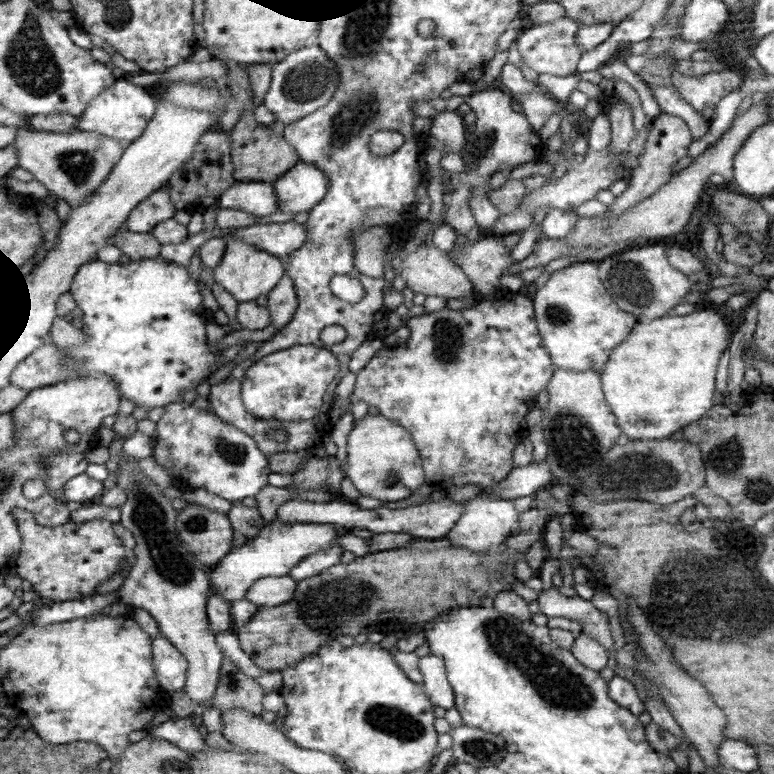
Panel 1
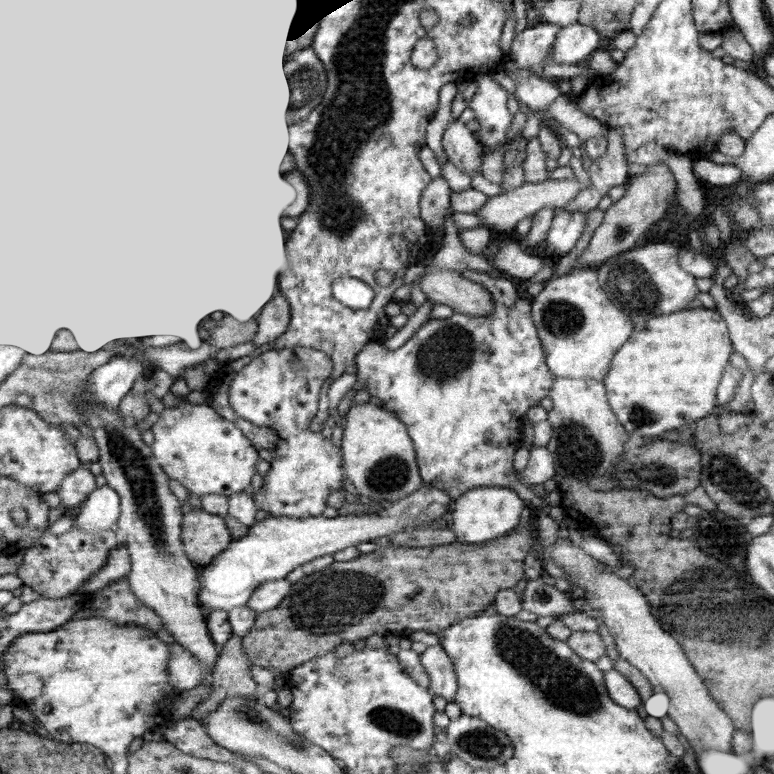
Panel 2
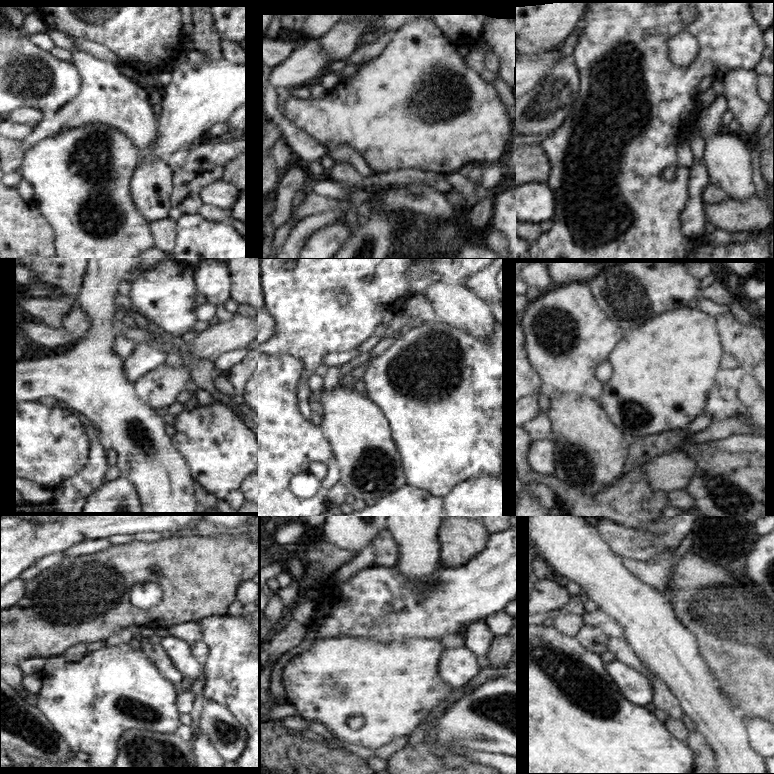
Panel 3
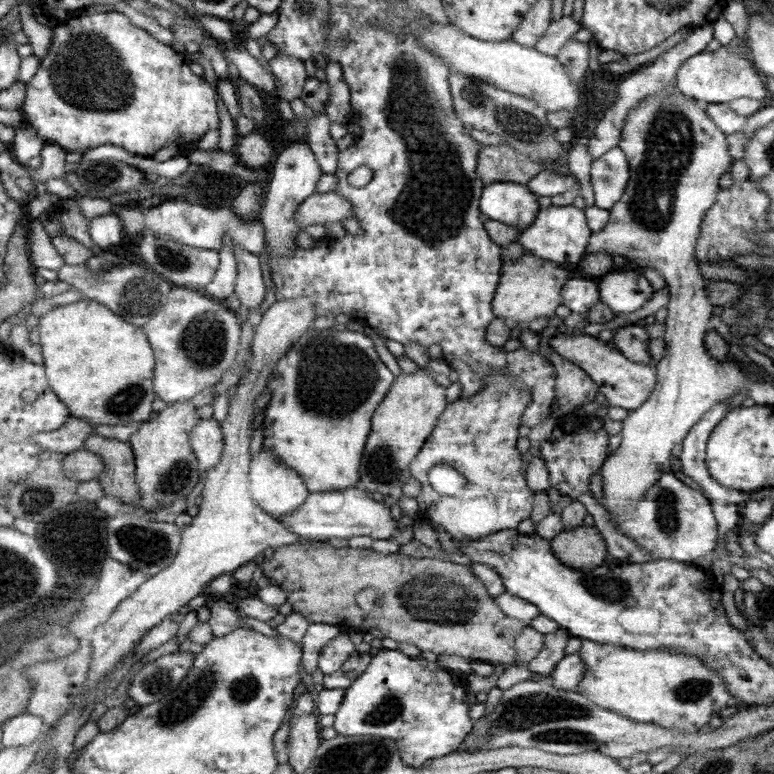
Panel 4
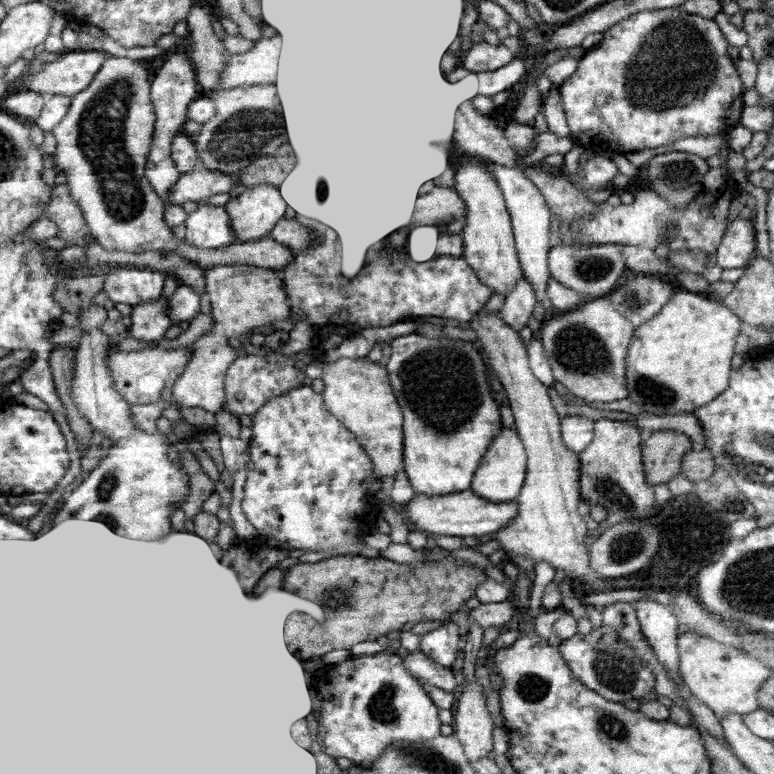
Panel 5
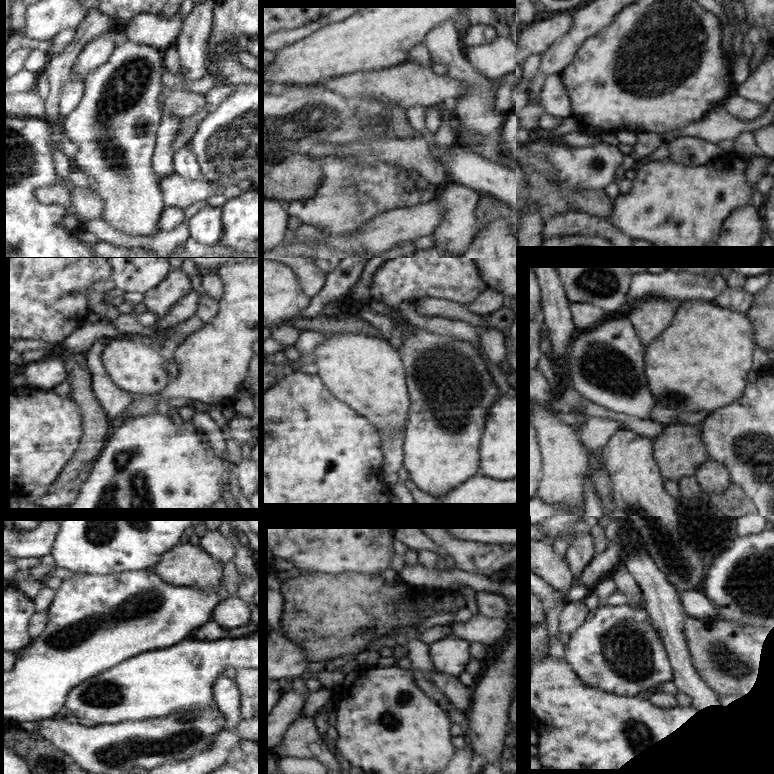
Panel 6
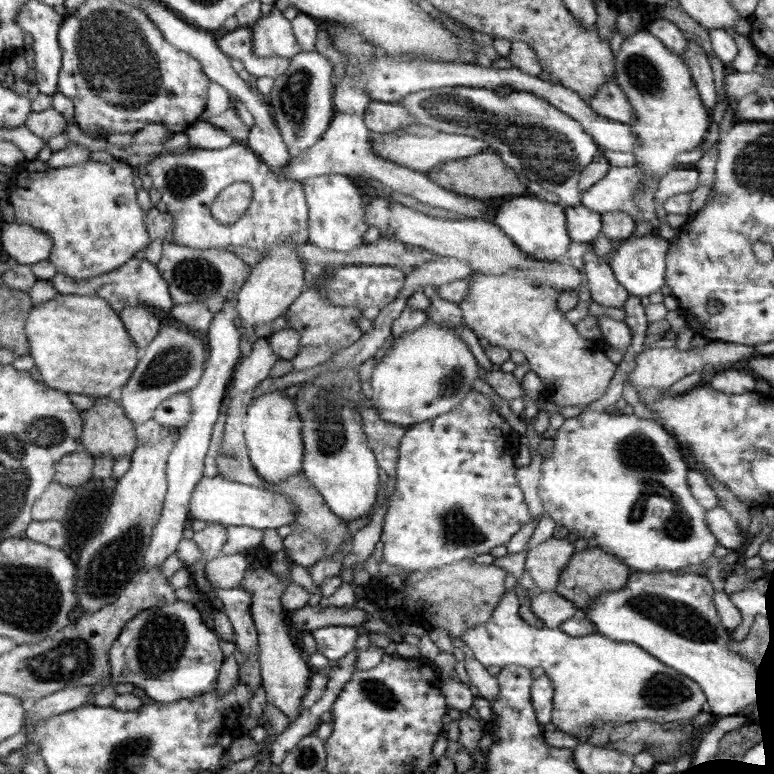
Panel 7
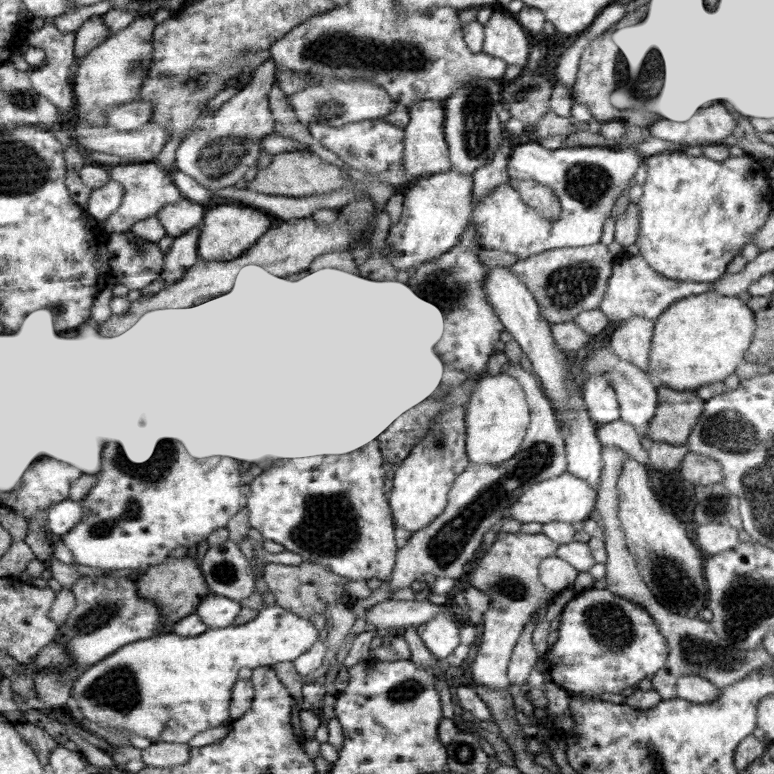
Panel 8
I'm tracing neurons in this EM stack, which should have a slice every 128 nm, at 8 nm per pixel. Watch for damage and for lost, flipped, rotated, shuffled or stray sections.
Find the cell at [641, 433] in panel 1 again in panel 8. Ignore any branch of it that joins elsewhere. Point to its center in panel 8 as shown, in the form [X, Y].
[702, 339]

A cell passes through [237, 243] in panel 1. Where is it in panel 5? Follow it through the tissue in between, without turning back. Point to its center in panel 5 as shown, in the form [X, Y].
[242, 297]

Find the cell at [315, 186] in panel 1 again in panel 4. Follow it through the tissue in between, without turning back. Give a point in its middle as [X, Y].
[513, 204]

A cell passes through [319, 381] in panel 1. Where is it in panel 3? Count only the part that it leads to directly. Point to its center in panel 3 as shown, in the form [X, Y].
[263, 395]

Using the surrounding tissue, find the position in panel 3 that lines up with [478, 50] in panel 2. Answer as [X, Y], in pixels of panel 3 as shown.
[734, 53]

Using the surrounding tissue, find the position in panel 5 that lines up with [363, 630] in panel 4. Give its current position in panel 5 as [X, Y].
[410, 630]

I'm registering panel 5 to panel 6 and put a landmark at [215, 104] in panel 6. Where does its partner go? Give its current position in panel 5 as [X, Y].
[210, 105]

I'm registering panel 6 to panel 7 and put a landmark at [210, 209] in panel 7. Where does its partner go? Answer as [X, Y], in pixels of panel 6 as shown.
[563, 196]

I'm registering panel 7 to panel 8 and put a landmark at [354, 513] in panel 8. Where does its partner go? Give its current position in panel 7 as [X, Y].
[419, 513]

